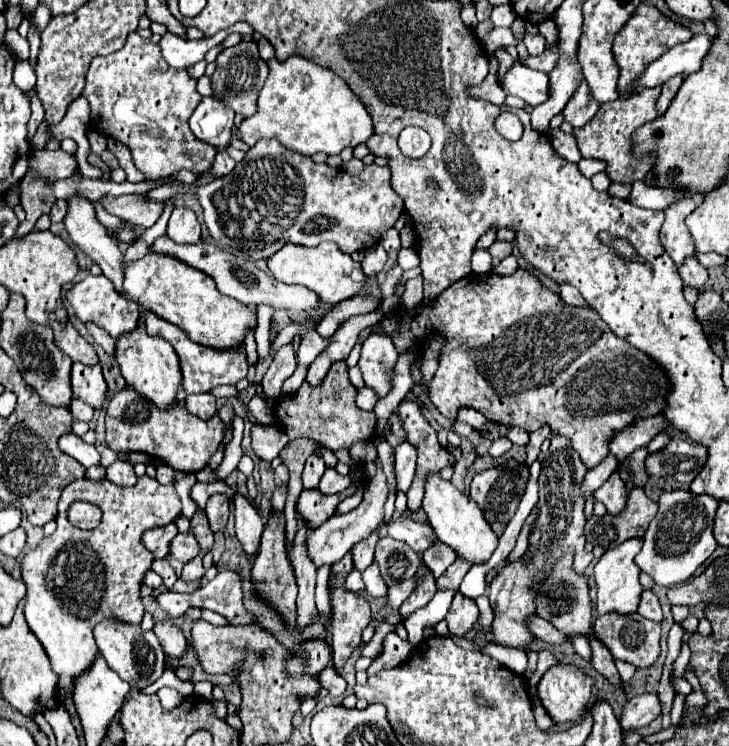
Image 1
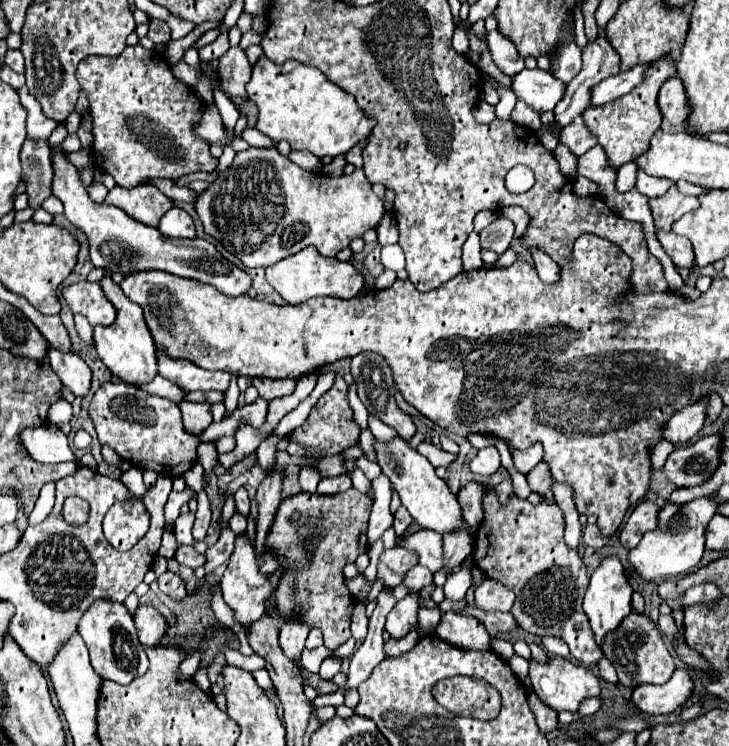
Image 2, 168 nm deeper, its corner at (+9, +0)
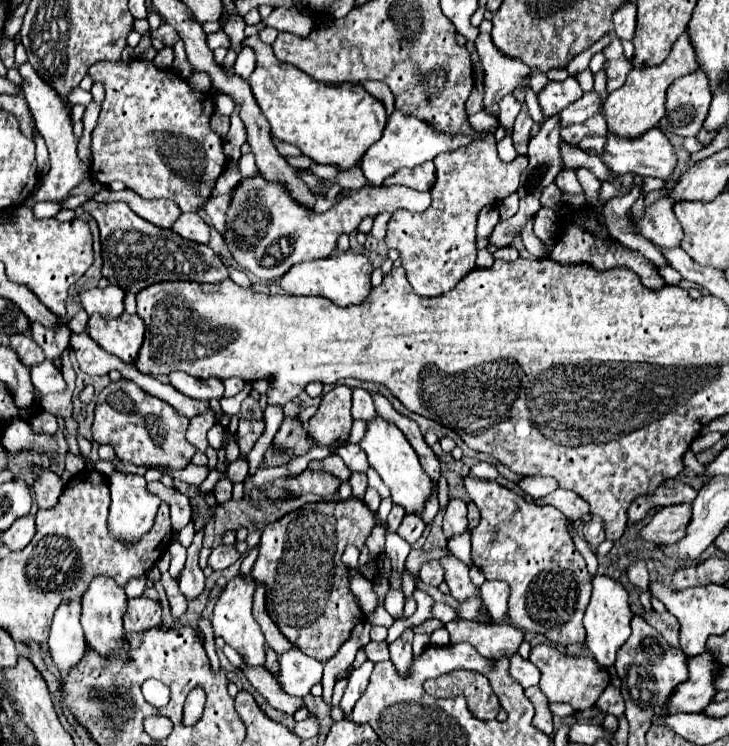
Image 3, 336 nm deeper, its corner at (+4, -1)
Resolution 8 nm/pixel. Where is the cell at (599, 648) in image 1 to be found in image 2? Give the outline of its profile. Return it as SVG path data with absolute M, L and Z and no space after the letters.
M489 489L485 493L481 505L483 505L483 521L475 533L475 545L473 545L475 567L479 567L485 573L485 577L503 583L505 587L509 587L515 593L515 605L511 609L511 615L515 617L517 625L523 631L539 635L539 637L543 637L543 635L561 637L569 645L571 655L579 663L595 667L597 661L603 657L603 651L595 643L589 619L581 607L581 603L583 603L581 581L585 583L585 589L589 583L587 567L585 567L583 559L579 557L577 549L567 547L567 543L563 541L565 519L563 519L563 511L559 509L559 505L557 503L531 505L527 499L519 499L519 497L509 497L507 503L501 503L493 489Z

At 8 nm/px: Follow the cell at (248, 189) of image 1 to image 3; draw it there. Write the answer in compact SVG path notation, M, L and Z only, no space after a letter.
M260 172L258 176L242 180L230 198L230 206L226 212L226 232L224 242L232 254L232 258L248 272L262 280L278 280L292 264L328 258L336 250L336 242L342 234L352 234L358 224L370 216L378 216L380 212L394 212L398 208L406 208L410 212L422 212L430 206L430 192L418 192L408 186L380 186L374 188L366 184L356 190L342 190L338 194L338 202L324 214L318 214L314 208L298 202L286 184L268 182Z

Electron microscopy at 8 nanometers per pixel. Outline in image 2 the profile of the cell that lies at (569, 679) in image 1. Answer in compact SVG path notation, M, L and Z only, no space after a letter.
M549 657L547 663L537 663L529 659L529 679L537 697L555 711L577 711L581 701L587 697L597 697L601 693L599 677L585 665L577 665L563 657Z

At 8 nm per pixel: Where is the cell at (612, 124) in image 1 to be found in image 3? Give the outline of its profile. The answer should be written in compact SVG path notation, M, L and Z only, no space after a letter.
M684 32L676 40L668 58L660 66L630 70L626 84L608 94L608 98L602 106L602 114L608 124L608 130L620 138L638 138L638 136L646 134L664 116L664 98L666 98L668 86L676 78L692 74L692 72L694 72L694 52L690 52L690 40L686 40L686 32Z

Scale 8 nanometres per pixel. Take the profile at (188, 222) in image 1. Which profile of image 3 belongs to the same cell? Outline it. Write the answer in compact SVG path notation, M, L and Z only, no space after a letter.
M180 214L180 218L174 222L172 230L180 234L182 238L208 244L210 240L210 228L198 214Z

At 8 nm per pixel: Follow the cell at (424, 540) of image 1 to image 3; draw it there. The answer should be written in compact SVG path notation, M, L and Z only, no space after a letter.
M452 552L440 558L440 564L444 568L444 580L450 586L450 594L458 602L462 602L458 610L458 618L478 620L478 610L482 608L482 600L478 588L472 586L468 578L468 566L464 566Z

